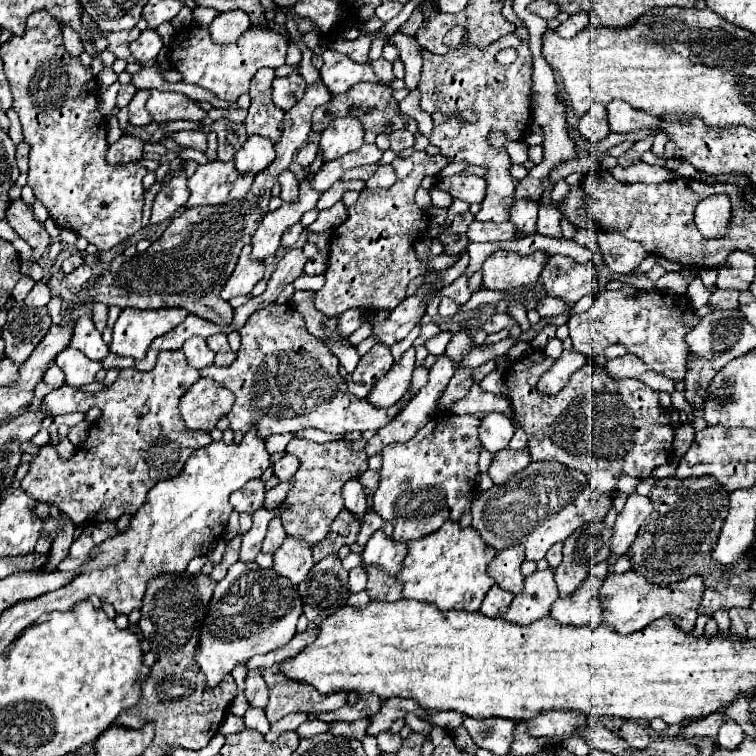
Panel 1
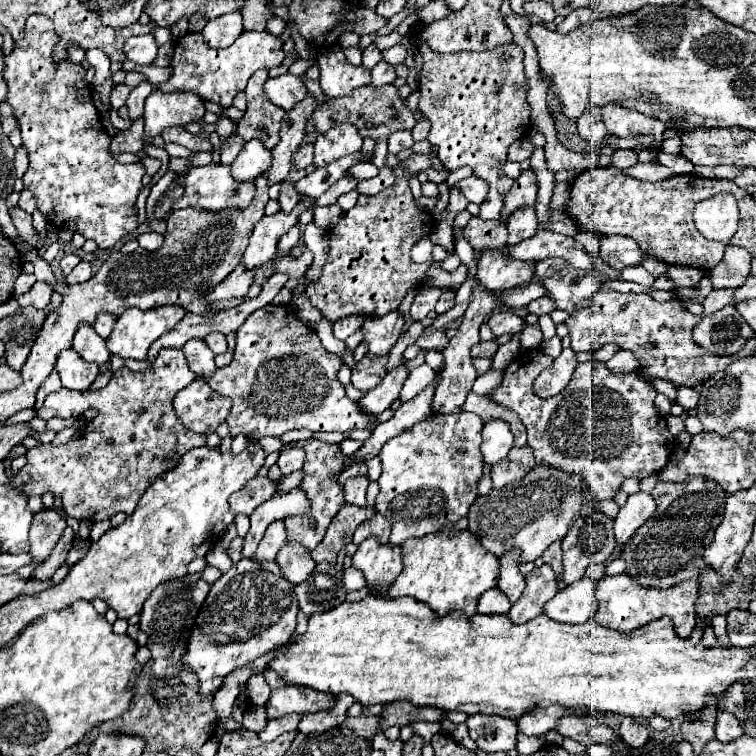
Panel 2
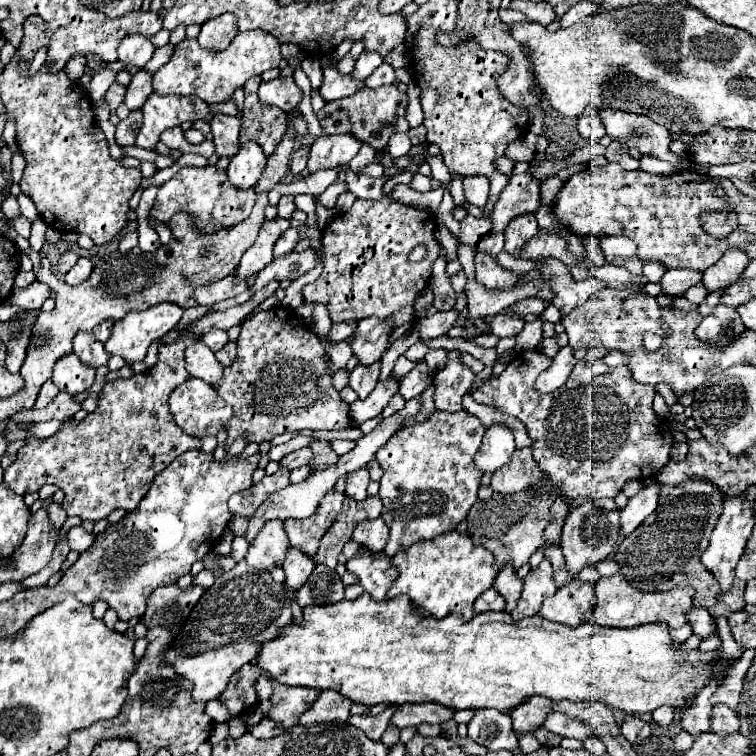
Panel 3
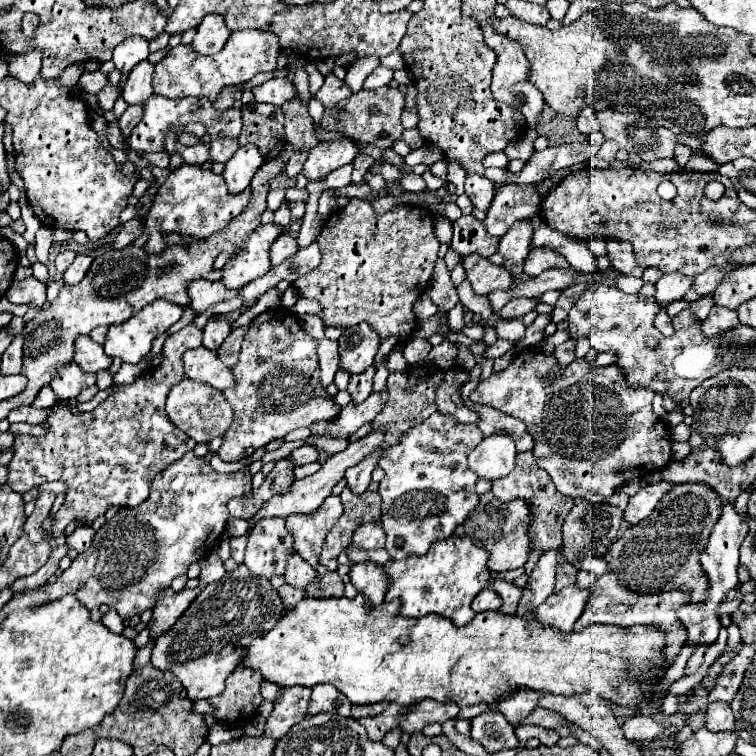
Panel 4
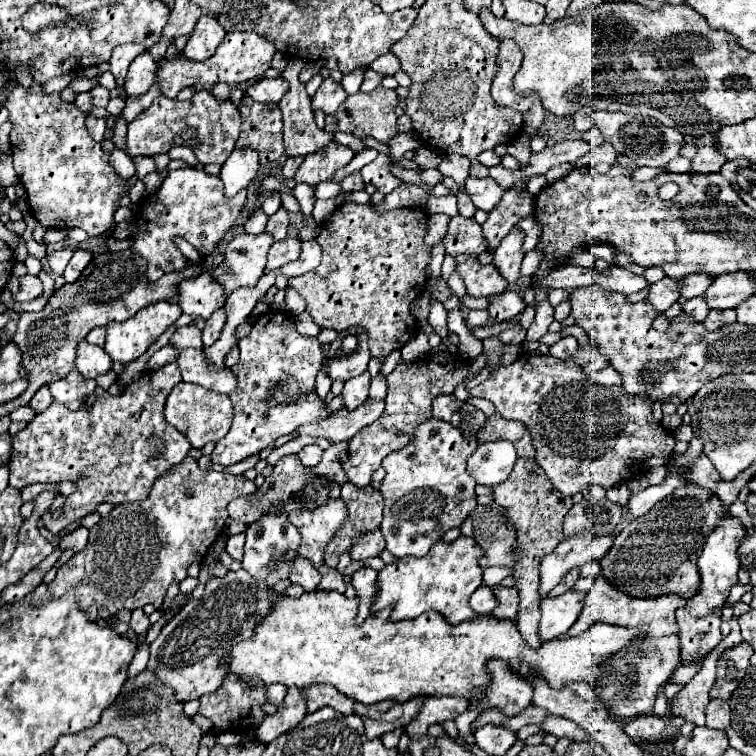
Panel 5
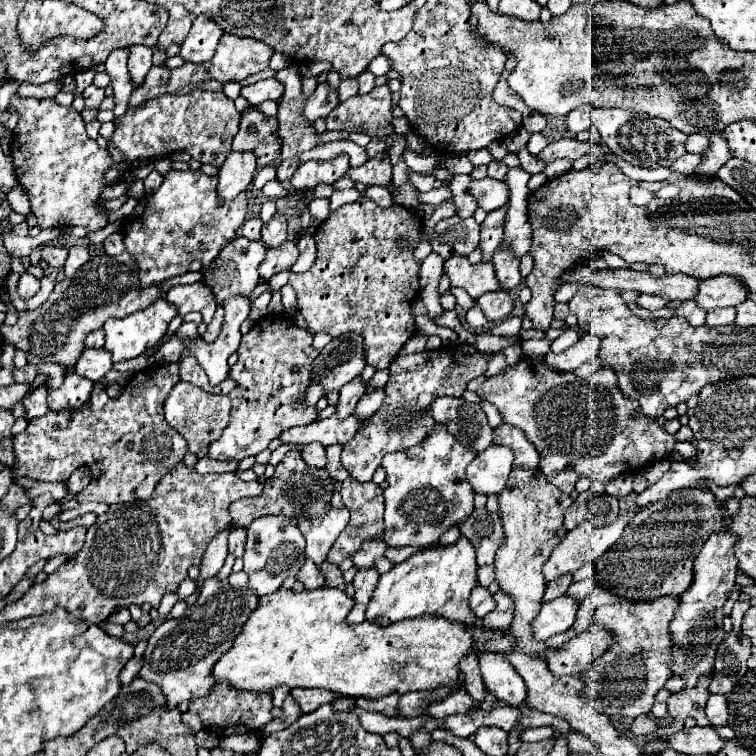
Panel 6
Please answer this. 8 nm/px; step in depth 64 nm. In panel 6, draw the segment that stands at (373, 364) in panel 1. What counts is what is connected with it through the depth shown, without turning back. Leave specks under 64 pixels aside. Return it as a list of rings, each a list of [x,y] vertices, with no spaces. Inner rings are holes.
[[[354,378],[350,384],[346,384],[340,390],[340,400],[336,404],[336,416],[340,416],[340,420],[346,420],[354,412],[356,404],[364,396],[364,392],[366,392],[366,382],[362,382],[360,378]]]

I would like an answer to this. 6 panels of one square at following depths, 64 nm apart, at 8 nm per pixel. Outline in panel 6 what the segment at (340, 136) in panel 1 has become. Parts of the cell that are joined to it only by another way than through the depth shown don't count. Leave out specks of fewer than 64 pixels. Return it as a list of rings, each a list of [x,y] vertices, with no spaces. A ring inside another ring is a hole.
[[[336,156],[334,160],[326,160],[326,162],[310,160],[296,170],[290,184],[296,192],[314,190],[318,184],[334,184],[344,176],[348,166],[350,166],[348,156]]]

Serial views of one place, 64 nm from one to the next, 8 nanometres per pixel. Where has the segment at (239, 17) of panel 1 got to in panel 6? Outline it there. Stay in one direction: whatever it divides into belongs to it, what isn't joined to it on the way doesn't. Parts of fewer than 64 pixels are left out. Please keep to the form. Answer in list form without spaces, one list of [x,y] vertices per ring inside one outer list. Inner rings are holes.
[[[198,16],[186,36],[186,40],[180,46],[180,56],[186,62],[204,62],[210,60],[210,56],[216,50],[216,44],[224,32],[206,16]]]

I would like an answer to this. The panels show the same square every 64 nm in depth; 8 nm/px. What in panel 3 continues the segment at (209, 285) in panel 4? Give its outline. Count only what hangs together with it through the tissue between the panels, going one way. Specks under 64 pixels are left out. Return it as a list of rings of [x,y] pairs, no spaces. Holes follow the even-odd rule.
[[[226,276],[220,282],[214,282],[214,284],[206,284],[206,286],[196,288],[194,300],[200,306],[210,306],[214,302],[220,302],[220,300],[226,300],[226,298],[234,298],[234,296],[246,292],[246,290],[248,290],[248,282],[234,284],[232,282],[232,276]]]

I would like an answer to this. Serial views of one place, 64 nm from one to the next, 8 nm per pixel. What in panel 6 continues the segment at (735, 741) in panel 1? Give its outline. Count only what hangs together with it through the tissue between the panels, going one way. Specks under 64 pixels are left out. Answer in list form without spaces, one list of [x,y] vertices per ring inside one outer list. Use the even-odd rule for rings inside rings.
[[[710,694],[704,710],[706,710],[706,716],[708,716],[710,724],[714,724],[714,726],[726,724],[728,708],[726,708],[726,698],[722,694]]]

